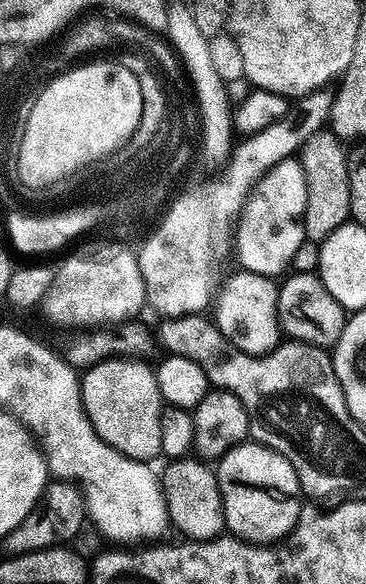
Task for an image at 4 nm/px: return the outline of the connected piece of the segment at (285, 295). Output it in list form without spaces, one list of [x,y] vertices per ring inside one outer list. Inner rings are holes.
[[[293,272],[280,281],[277,289],[277,317],[282,333],[290,341],[329,350],[336,344],[339,334],[343,334],[347,313],[331,294],[327,294],[327,286],[323,286],[320,276],[312,272]]]

